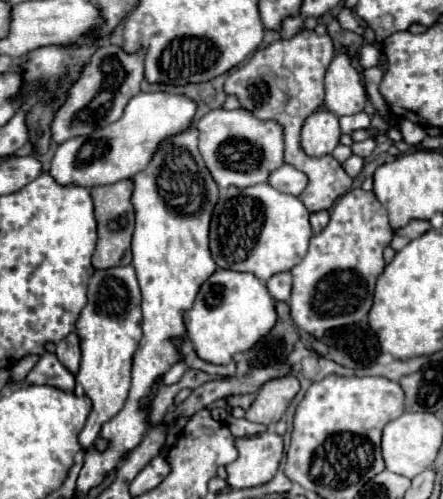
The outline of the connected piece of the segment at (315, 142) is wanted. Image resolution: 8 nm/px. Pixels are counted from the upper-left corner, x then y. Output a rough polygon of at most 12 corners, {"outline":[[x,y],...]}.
{"outline":[[313,112],[301,130],[301,148],[325,156],[339,144],[339,118]]}

